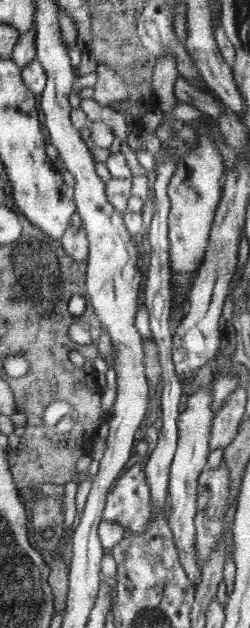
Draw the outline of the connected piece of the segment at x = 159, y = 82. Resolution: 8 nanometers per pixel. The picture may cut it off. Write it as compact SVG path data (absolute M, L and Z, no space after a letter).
M165 52L164 56L156 60L157 62L152 76L152 87L160 100L159 103L162 112L171 114L177 105L176 97L174 97L173 93L174 84L176 79L179 78L176 60L174 60L170 52Z

